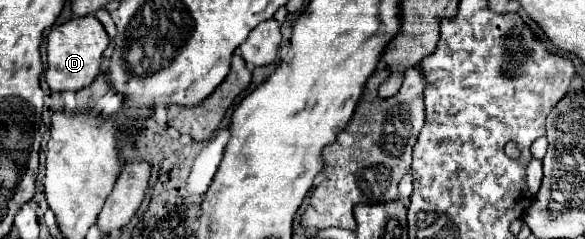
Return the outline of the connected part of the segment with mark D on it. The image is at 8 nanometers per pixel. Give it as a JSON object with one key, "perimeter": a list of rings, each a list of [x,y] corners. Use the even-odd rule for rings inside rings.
{"perimeter":[[[76,17],[66,21],[64,25],[54,27],[48,33],[48,69],[46,69],[46,83],[52,91],[80,91],[88,87],[94,77],[98,75],[98,67],[102,61],[102,53],[108,47],[108,35],[102,23],[92,17]]]}

